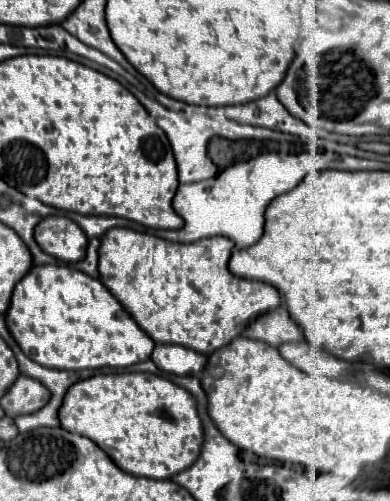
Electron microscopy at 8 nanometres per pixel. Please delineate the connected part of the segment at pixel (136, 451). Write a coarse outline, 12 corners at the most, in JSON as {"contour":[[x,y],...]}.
{"contour":[[153,373],[77,381],[63,429],[135,477],[171,479],[205,441],[195,397]]}

